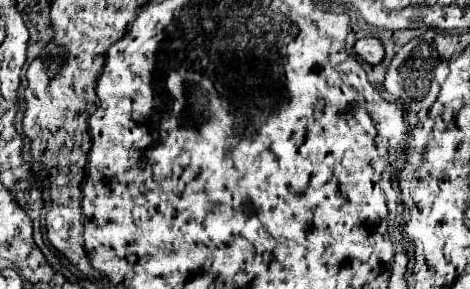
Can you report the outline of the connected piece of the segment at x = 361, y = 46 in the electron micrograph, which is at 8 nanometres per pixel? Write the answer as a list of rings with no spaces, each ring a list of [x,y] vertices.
[[[364,37],[358,39],[354,45],[354,51],[358,53],[358,57],[362,57],[366,63],[370,65],[378,65],[384,59],[384,47],[378,39],[374,37]]]

